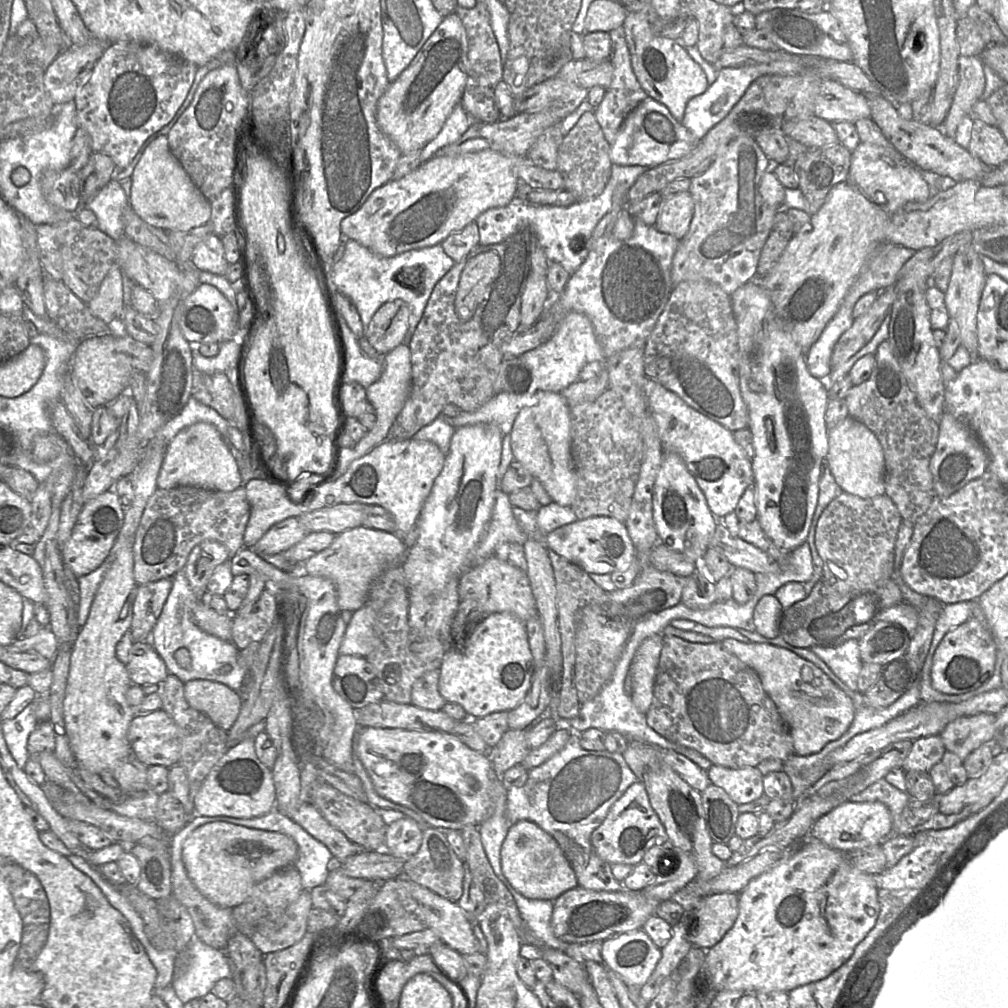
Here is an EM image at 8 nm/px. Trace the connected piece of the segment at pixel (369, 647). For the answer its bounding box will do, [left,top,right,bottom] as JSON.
[339,604,378,658]

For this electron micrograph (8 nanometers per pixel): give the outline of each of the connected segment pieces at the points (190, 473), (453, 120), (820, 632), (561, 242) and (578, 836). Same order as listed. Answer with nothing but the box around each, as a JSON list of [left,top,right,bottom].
[[157,422,242,492],[421,103,472,163],[780,491,904,648],[476,164,648,275],[506,732,638,892]]

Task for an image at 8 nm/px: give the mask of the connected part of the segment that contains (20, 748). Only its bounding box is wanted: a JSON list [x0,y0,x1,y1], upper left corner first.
[1,698,40,770]

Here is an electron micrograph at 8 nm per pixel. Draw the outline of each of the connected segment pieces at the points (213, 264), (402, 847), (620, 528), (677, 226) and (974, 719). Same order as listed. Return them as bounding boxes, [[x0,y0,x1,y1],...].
[[190,235,229,276],[386,818,423,860],[542,516,635,574],[654,191,694,239],[939,715,996,762]]

